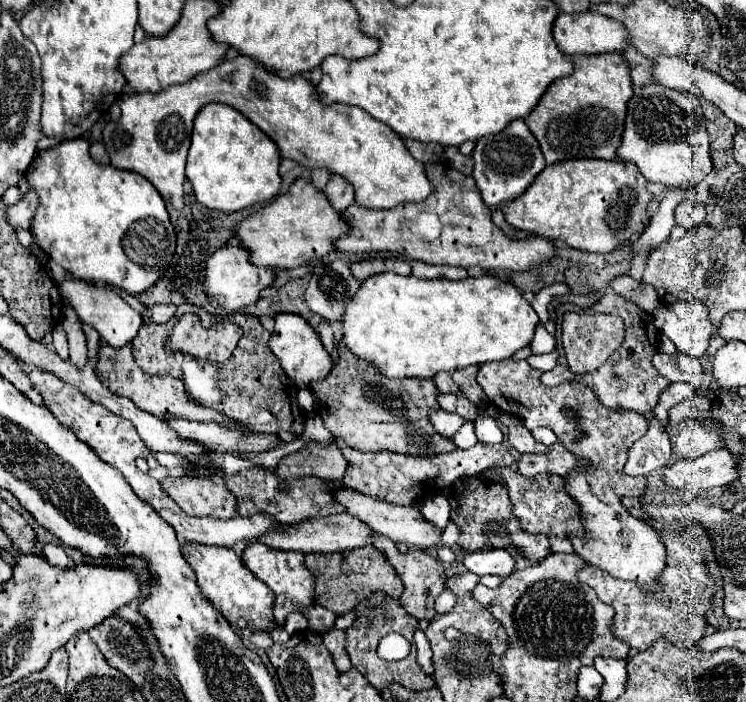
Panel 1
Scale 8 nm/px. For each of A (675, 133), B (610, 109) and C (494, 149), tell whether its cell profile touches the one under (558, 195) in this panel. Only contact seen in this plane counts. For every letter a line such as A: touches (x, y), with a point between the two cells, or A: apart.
A: touches (636, 166)
B: touches (583, 158)
C: touches (528, 187)

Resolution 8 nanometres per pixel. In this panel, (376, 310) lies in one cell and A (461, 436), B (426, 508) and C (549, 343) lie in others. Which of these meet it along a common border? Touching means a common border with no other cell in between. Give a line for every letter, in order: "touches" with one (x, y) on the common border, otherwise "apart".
A: apart
B: apart
C: touches (533, 332)

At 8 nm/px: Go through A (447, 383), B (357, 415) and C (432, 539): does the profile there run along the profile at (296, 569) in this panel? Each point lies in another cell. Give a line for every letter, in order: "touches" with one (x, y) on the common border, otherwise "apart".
A: apart
B: apart
C: apart

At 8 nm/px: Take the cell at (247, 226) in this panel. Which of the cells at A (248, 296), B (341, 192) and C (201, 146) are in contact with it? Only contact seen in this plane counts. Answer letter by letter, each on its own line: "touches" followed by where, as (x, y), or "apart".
A: touches (254, 263)
B: touches (331, 202)
C: touches (269, 200)

